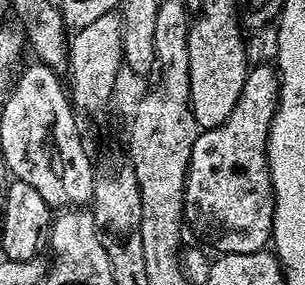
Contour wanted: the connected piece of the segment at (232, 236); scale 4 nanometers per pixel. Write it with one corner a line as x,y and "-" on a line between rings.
253,65
249,69
246,84
242,84
242,96
238,96
234,112
218,128
201,130
190,152
184,189
184,221
187,229
191,233
193,230
205,242
205,247
213,246
216,249
217,255
258,252
272,241
276,197
272,191
272,177
268,167
268,133
276,102
280,99
280,80
277,71
271,65
268,66

